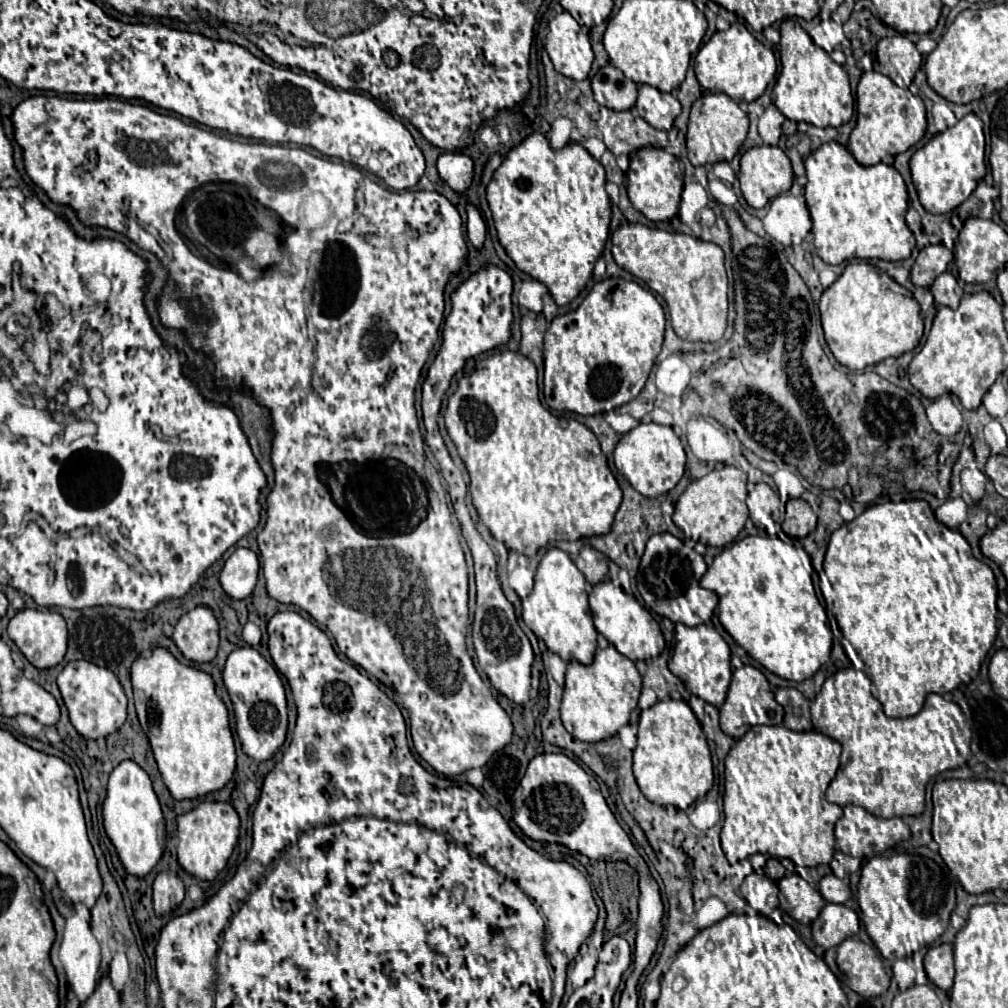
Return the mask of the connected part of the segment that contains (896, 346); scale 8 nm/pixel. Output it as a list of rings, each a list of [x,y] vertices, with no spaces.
[[[868,262],[848,264],[840,278],[824,290],[818,306],[826,344],[848,370],[864,370],[884,358],[912,352],[922,338],[924,320],[912,292]]]

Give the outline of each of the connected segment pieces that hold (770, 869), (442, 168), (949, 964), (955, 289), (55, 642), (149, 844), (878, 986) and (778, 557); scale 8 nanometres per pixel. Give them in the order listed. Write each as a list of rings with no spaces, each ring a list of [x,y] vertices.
[[[770,857],[765,865],[765,874],[768,878],[774,881],[779,881],[785,875],[785,868],[779,859]]]
[[[446,152],[438,158],[440,178],[460,196],[464,196],[474,180],[474,162],[460,152]]]
[[[940,944],[926,952],[924,968],[930,978],[940,990],[948,992],[954,982],[954,958],[952,958],[952,944]]]
[[[944,272],[940,274],[934,284],[930,286],[930,292],[934,294],[934,300],[938,306],[948,306],[952,310],[958,308],[960,304],[960,298],[962,298],[962,288],[958,286],[956,278],[950,274],[950,272]]]
[[[32,608],[20,610],[8,624],[8,636],[22,650],[22,654],[40,670],[52,668],[58,662],[62,662],[68,646],[68,628],[64,624],[64,618],[52,610],[32,610]]]
[[[124,760],[112,770],[102,812],[106,834],[112,840],[126,872],[140,878],[146,876],[162,858],[166,836],[164,836],[164,814],[158,796],[152,788],[150,776],[144,772],[140,764],[136,764],[134,760]]]
[[[848,938],[838,946],[836,962],[840,972],[846,976],[848,988],[852,988],[856,994],[866,998],[886,994],[890,976],[886,974],[886,968],[872,946]]]
[[[781,528],[776,535],[746,536],[744,540],[734,542],[714,558],[700,584],[718,594],[721,625],[754,660],[780,678],[802,682],[818,672],[818,668],[830,658],[832,650],[832,630],[814,592],[813,572],[810,556],[803,548],[794,546],[792,538]]]

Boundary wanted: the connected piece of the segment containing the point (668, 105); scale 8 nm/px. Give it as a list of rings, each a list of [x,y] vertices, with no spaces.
[[[642,84],[638,90],[636,110],[650,126],[658,130],[670,130],[680,114],[680,102],[672,94],[664,94],[648,84]]]

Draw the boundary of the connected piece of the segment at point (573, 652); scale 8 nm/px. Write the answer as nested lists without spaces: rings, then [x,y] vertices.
[[[552,548],[544,554],[536,570],[534,590],[522,602],[522,618],[526,626],[540,640],[544,640],[548,650],[558,654],[564,662],[580,662],[588,666],[594,660],[598,648],[596,642],[598,632],[594,628],[590,606],[588,606],[586,580],[566,552]]]

